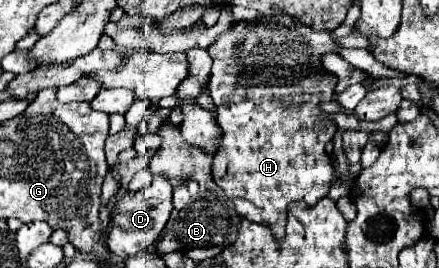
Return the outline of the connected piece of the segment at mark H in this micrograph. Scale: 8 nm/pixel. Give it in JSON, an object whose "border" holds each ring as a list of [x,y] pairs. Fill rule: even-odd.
{"border":[[[238,22],[232,30],[220,34],[216,44],[208,48],[214,60],[210,96],[218,108],[218,126],[224,132],[220,150],[214,156],[212,176],[234,202],[238,214],[250,222],[270,226],[278,242],[286,234],[288,204],[302,200],[308,206],[314,206],[328,194],[334,182],[334,168],[330,164],[330,156],[324,152],[324,146],[332,140],[336,126],[330,118],[326,118],[328,114],[322,112],[318,104],[332,100],[338,78],[314,70],[320,66],[322,54],[336,52],[340,48],[332,42],[332,38],[332,32],[268,32],[268,28],[260,26],[250,30],[248,24]]]}

